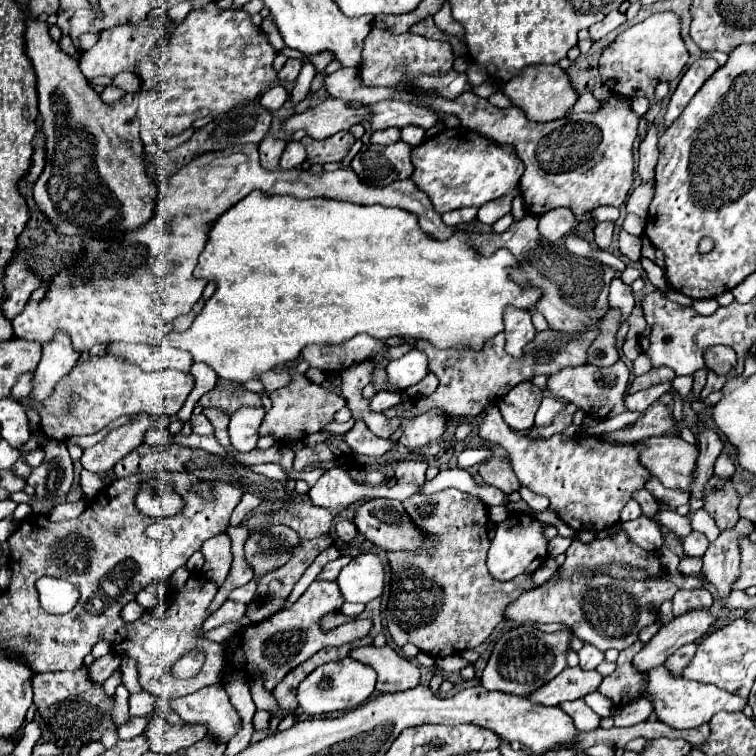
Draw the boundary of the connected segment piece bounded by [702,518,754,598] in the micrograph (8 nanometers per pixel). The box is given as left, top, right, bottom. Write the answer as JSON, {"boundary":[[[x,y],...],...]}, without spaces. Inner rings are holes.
{"boundary":[[[740,518],[738,524],[730,530],[724,530],[702,556],[702,562],[704,562],[702,574],[710,584],[716,586],[716,592],[720,598],[732,592],[732,584],[736,582],[736,576],[740,576],[738,536],[748,536],[752,530],[754,530],[754,524],[750,520]]]}

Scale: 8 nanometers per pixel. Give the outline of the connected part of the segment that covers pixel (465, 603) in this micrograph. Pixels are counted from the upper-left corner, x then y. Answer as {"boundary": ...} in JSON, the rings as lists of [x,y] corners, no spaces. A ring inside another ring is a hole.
{"boundary":[[[446,488],[430,496],[410,496],[402,502],[410,520],[422,530],[424,536],[434,538],[434,548],[424,548],[416,552],[386,552],[390,564],[390,598],[386,604],[386,626],[396,642],[402,648],[406,642],[412,642],[422,652],[442,658],[450,654],[460,654],[466,648],[480,646],[502,620],[504,608],[514,602],[522,592],[536,588],[532,576],[516,576],[514,580],[500,582],[494,580],[486,568],[486,552],[490,548],[488,540],[488,508],[476,498],[456,488]]]}

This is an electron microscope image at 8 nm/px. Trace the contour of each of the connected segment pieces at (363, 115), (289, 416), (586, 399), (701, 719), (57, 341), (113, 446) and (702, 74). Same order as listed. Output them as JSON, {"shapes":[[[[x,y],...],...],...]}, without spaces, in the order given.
{"shapes":[[[[328,98],[320,102],[314,108],[308,108],[302,114],[294,114],[288,120],[284,120],[284,132],[294,134],[296,130],[304,130],[306,136],[324,140],[340,130],[348,130],[354,124],[360,124],[368,120],[368,110],[364,106],[350,108],[348,102]]],[[[286,366],[290,372],[290,384],[284,388],[278,388],[270,392],[272,408],[268,410],[262,426],[260,426],[260,436],[274,436],[276,440],[282,440],[282,444],[290,444],[292,440],[304,440],[314,432],[324,430],[326,424],[332,422],[332,416],[346,406],[346,400],[332,392],[326,386],[318,386],[306,378],[306,374],[298,372],[294,366]]],[[[618,360],[616,364],[606,366],[606,368],[592,366],[592,364],[582,364],[582,366],[564,368],[556,374],[552,374],[546,382],[546,390],[562,402],[572,402],[572,404],[580,406],[590,416],[612,418],[612,416],[618,416],[618,414],[626,412],[624,397],[628,388],[629,377],[630,370],[622,360]]],[[[656,666],[646,672],[646,686],[642,696],[652,700],[654,714],[658,716],[658,720],[672,728],[698,728],[700,724],[706,724],[720,710],[738,712],[744,708],[744,698],[720,690],[714,684],[704,686],[700,682],[690,682],[682,676],[674,676],[666,666]]],[[[56,332],[56,336],[42,344],[42,360],[36,368],[32,398],[44,402],[60,382],[78,362],[80,354],[72,348],[66,332]]],[[[138,414],[124,426],[106,434],[104,440],[86,448],[80,464],[88,472],[110,472],[118,460],[128,456],[130,450],[142,444],[144,432],[154,426],[154,418],[150,414]]],[[[698,58],[680,78],[678,88],[674,90],[666,114],[664,114],[664,128],[668,128],[674,120],[678,120],[678,116],[684,112],[686,104],[692,100],[692,96],[702,88],[702,84],[718,70],[718,62],[712,58]]]]}

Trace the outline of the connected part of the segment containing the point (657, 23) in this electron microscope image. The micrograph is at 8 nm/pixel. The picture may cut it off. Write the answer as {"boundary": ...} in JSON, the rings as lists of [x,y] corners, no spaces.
{"boundary":[[[662,12],[624,30],[610,46],[606,46],[598,60],[598,70],[602,84],[606,84],[612,94],[624,98],[646,96],[650,100],[654,98],[654,86],[678,78],[686,62],[688,50],[680,40],[680,20],[672,12]]]}

